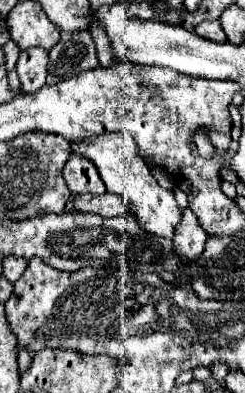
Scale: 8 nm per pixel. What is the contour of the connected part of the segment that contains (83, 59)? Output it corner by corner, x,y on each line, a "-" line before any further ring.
89,30
61,32
59,42
49,50
47,84
59,84
79,72
95,70
95,66
99,60

